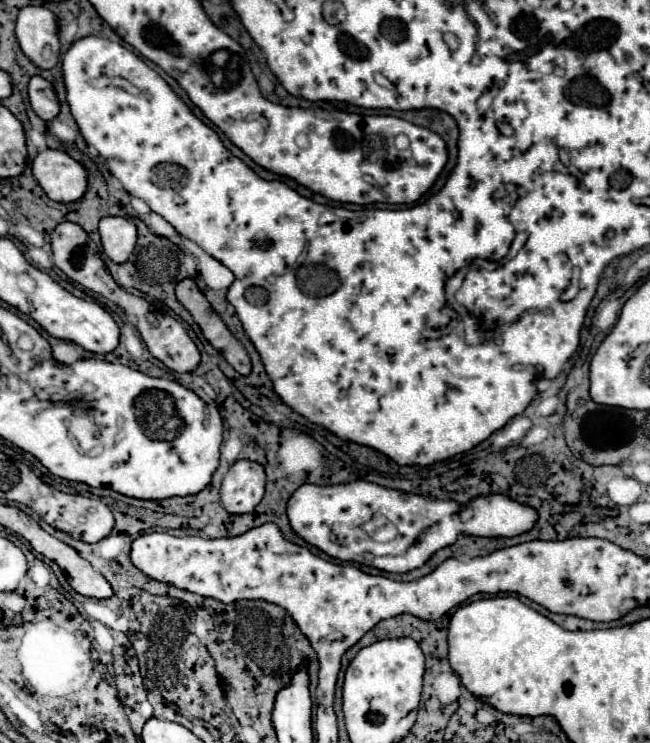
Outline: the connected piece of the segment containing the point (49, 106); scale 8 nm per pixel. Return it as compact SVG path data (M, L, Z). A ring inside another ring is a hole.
M33 76L29 80L29 104L35 114L45 122L53 120L59 114L59 102L53 92L53 86L41 76Z

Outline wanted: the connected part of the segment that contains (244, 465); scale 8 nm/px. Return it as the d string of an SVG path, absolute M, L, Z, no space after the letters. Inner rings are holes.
M237 460L223 478L221 504L229 514L247 514L261 502L265 470L251 460Z

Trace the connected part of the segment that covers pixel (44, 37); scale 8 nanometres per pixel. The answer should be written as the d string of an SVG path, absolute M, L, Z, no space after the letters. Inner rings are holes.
M43 6L19 10L15 34L23 54L37 68L53 68L59 60L59 38L55 14Z

